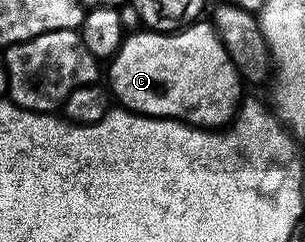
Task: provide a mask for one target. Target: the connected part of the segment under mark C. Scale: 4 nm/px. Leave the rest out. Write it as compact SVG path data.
M197 20L175 32L129 33L123 39L119 49L110 58L112 67L106 70L112 94L120 101L117 103L123 109L150 118L183 120L197 128L220 128L228 117L233 117L242 87L240 72L234 59L228 55L228 49L224 47L224 41L217 34L215 25L211 21L204 21Z

